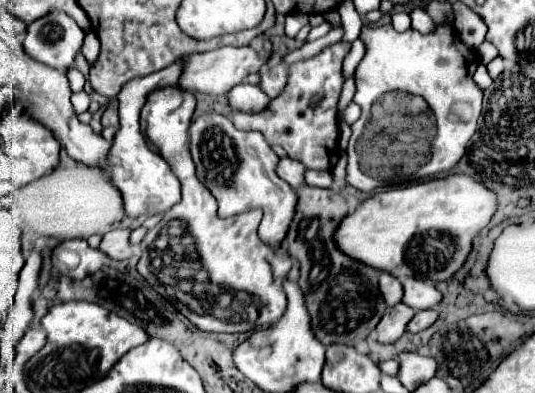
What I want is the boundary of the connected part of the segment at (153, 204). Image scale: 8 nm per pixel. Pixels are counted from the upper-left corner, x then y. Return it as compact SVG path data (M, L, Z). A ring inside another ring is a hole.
M174 62L158 72L152 72L142 78L130 80L124 88L122 94L118 94L120 102L120 128L112 140L112 148L106 156L104 166L110 170L110 178L114 186L122 192L124 198L124 212L130 218L140 218L140 216L152 216L152 214L164 214L168 208L172 208L176 202L180 202L180 182L172 174L170 166L164 162L164 158L158 152L148 150L144 136L140 134L140 110L146 102L146 96L156 90L164 88L170 84L176 84L180 74L184 70L182 62Z

